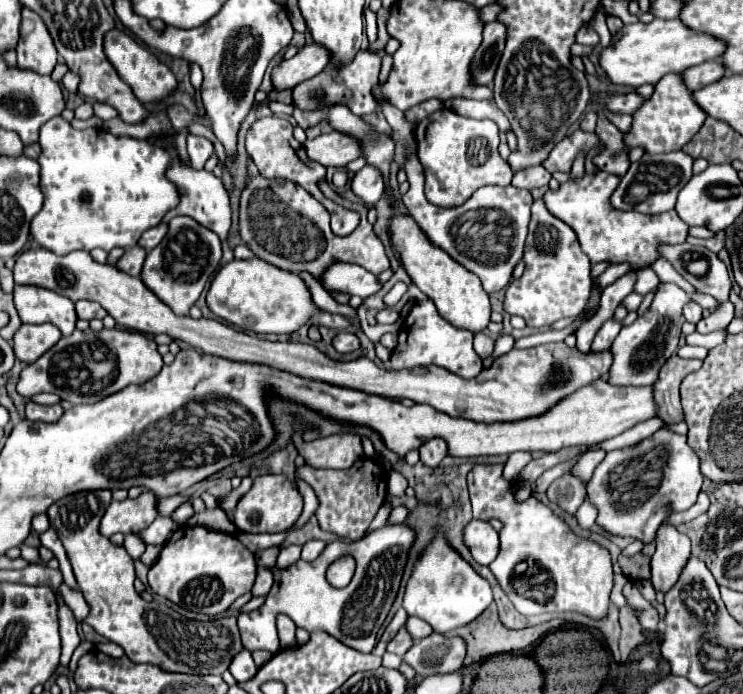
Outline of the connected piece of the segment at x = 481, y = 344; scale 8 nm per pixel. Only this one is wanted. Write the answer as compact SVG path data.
M478 333L474 337L474 349L482 359L488 359L494 353L494 337L490 333Z

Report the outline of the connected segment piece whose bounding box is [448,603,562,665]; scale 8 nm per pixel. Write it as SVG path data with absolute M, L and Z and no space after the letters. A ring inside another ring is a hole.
M492 603L480 617L476 617L476 621L468 623L468 625L462 625L460 629L456 631L450 631L448 635L460 635L466 639L468 643L468 655L466 655L466 661L464 665L470 665L474 661L480 661L488 655L496 655L496 653L508 653L508 651L518 651L518 649L524 649L532 643L536 643L540 637L544 637L548 631L552 629L558 629L562 627L562 621L560 619L554 619L554 621L548 621L548 623L540 623L540 625L534 625L534 627L524 627L524 629L508 629L504 627L504 623L498 619L498 609L496 609L496 603Z

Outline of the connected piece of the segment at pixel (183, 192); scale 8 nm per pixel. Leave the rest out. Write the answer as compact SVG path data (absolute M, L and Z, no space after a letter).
M170 149L170 155L172 155L174 163L168 169L168 179L180 189L180 205L176 209L169 211L162 219L162 223L168 223L177 215L185 215L196 219L200 225L214 231L222 241L226 241L230 225L232 225L232 219L230 219L232 211L230 211L230 203L228 203L228 193L226 193L222 181L218 177L214 177L214 173L194 171L190 165L180 163L174 149Z

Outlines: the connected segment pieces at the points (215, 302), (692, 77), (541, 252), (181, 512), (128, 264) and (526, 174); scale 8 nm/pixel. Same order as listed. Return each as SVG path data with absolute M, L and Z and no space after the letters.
M258 257L222 265L208 289L206 303L226 323L254 333L294 333L316 313L312 295L298 275L276 269Z
M714 59L714 61L708 61L708 63L696 65L692 69L686 69L682 75L684 75L684 81L686 81L688 89L696 91L700 87L706 87L706 85L722 79L726 75L726 69L724 69L720 59Z
M542 197L536 199L532 205L532 221L526 239L524 263L524 275L512 281L506 289L504 309L510 315L520 315L526 319L528 327L540 329L550 327L562 317L576 317L584 311L592 291L590 261L582 253L576 233L546 209Z
M186 501L184 505L180 505L180 507L172 513L172 519L174 519L176 523L180 523L180 525L182 525L182 523L184 523L188 517L192 517L192 515L194 515L192 503L190 503L190 501Z
M136 245L124 253L124 257L118 261L118 269L132 277L138 277L142 271L142 265L144 265L144 257L146 257L146 251Z
M538 165L538 167L528 167L528 169L524 169L524 171L518 171L516 175L514 175L514 179L512 179L512 185L516 185L518 189L534 189L534 187L544 187L544 185L548 185L548 181L550 181L550 173L542 167L542 165Z

